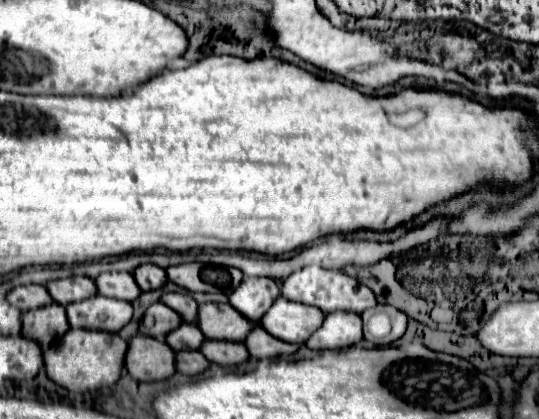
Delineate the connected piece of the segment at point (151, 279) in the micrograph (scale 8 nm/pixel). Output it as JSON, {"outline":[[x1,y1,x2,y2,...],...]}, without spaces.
{"outline":[[142,264,138,266,134,272,132,272,136,284,142,288,142,290,154,290,154,288,160,288,164,282,166,282,166,272,164,268,156,266,156,264]]}

